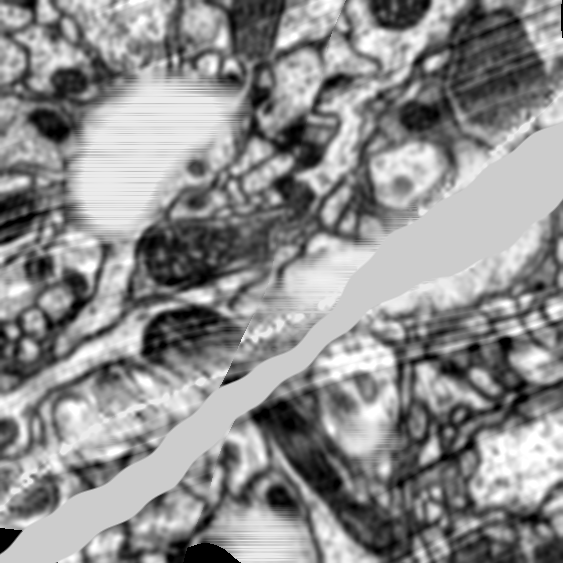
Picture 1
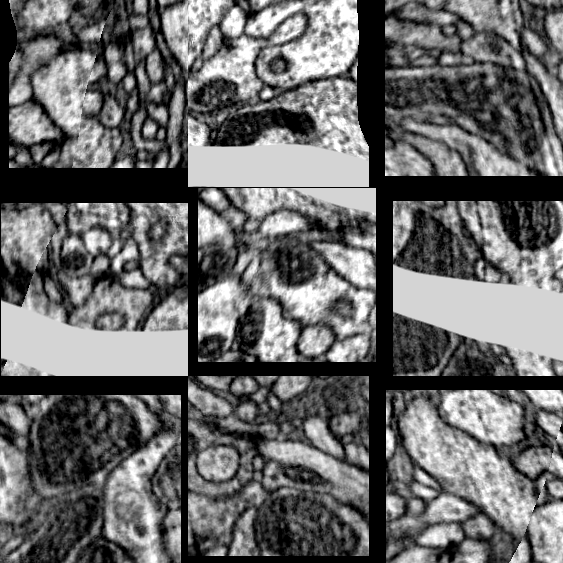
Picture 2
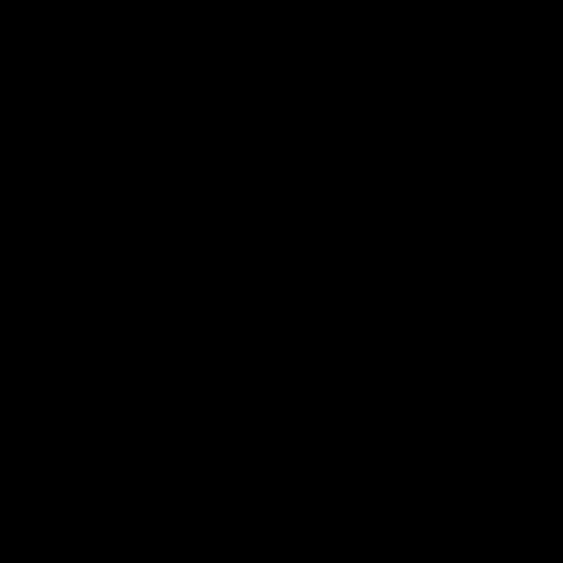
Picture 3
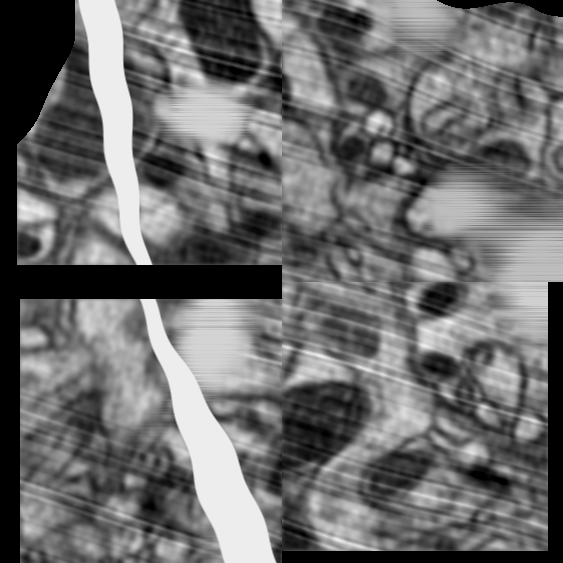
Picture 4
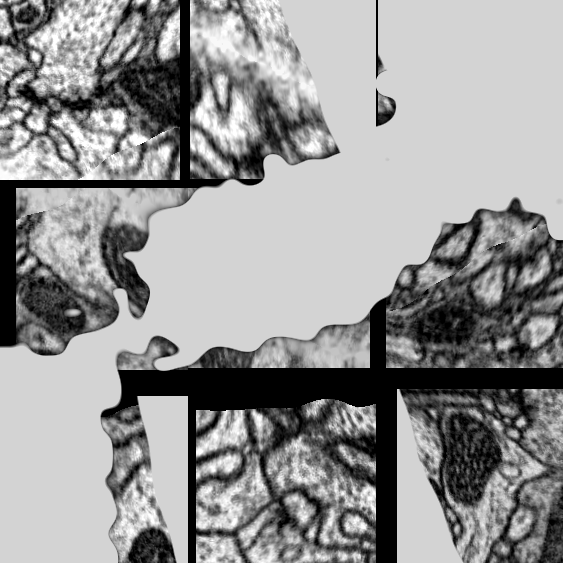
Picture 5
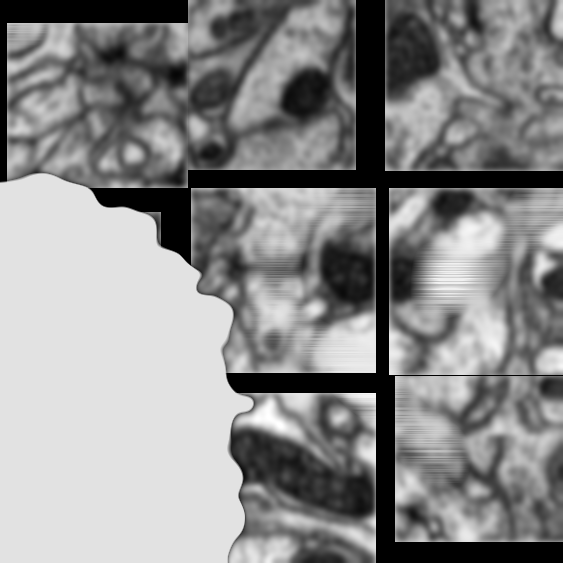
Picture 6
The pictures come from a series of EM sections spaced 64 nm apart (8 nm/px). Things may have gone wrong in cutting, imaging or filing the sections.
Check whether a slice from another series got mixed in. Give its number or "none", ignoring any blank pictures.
none

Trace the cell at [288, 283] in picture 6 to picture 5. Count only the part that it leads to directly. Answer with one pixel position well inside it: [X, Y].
[104, 118]

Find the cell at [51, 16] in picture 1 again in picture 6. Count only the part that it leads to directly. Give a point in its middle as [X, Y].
[42, 148]

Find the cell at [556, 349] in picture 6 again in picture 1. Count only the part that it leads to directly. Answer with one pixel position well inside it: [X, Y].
[562, 310]

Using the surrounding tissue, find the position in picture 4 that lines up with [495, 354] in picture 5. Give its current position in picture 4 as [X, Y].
[507, 479]

